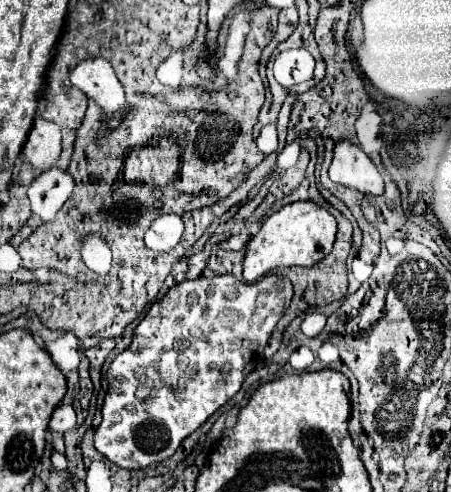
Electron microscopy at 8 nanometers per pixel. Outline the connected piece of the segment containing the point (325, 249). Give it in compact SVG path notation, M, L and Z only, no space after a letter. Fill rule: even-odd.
M296 201L282 207L278 213L272 213L260 231L248 241L244 255L244 279L254 283L276 267L312 267L322 261L334 245L336 239L336 219L312 201Z

